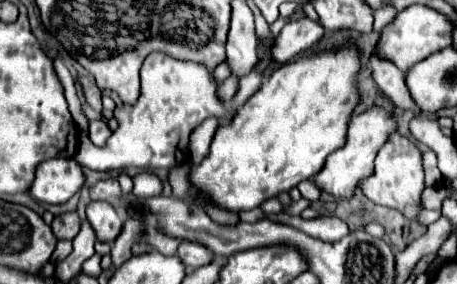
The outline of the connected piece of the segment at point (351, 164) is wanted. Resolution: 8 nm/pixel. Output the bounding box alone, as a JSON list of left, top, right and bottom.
[312,107,396,199]

